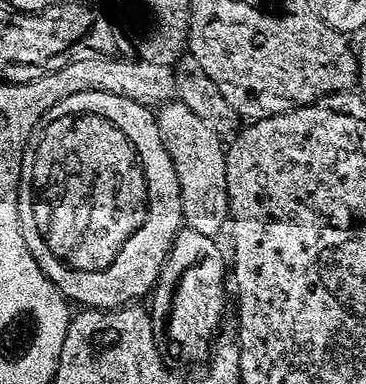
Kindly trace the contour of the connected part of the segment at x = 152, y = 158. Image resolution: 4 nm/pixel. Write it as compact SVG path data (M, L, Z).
M86 91L85 93L73 93L45 117L41 117L39 124L33 129L31 142L23 148L23 160L21 161L21 181L19 182L19 200L17 201L17 213L21 221L21 237L25 237L25 245L29 253L33 255L33 261L45 273L45 277L55 288L63 294L64 299L75 305L82 305L87 309L110 311L117 307L126 307L134 304L144 295L152 294L153 288L159 282L159 274L163 263L167 260L167 254L171 243L184 226L181 213L181 193L177 185L177 173L173 169L173 161L169 161L169 153L161 141L161 133L157 133L156 112L152 108L141 105L137 101L129 101L129 97L121 97L104 91Z

